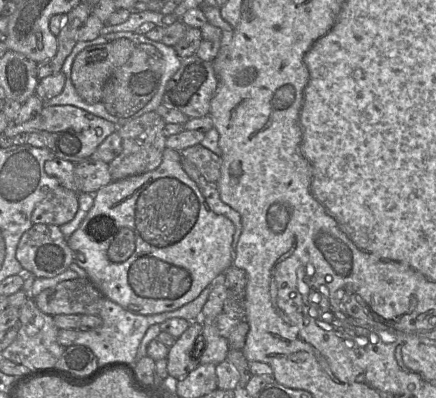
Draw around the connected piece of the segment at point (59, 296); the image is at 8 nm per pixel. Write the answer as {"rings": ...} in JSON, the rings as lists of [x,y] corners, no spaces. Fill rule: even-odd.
{"rings":[[[78,277],[66,280],[40,292],[33,300],[43,313],[99,315],[103,294],[89,280]]]}

